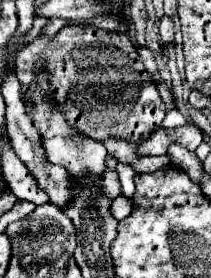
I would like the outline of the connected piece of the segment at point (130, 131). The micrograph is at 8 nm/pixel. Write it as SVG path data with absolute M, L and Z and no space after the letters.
M66 24L52 40L34 40L16 56L16 76L22 86L22 94L36 84L36 56L40 58L42 66L48 70L50 86L52 86L52 102L64 108L64 118L68 124L78 132L92 140L108 140L108 138L122 138L132 140L136 146L144 142L156 128L162 126L166 116L166 106L158 94L158 82L144 72L144 64L140 54L136 52L128 34L100 30L96 26L84 24Z

